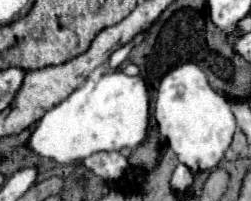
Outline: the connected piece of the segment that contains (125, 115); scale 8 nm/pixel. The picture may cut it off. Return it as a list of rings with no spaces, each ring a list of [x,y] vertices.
[[[112,71],[104,73],[98,79],[86,79],[70,97],[66,97],[62,103],[58,103],[54,109],[50,109],[38,123],[30,137],[30,149],[42,157],[54,159],[56,163],[70,165],[76,161],[82,161],[98,151],[120,151],[122,147],[138,147],[148,129],[148,87],[142,75],[130,77],[124,71]]]

